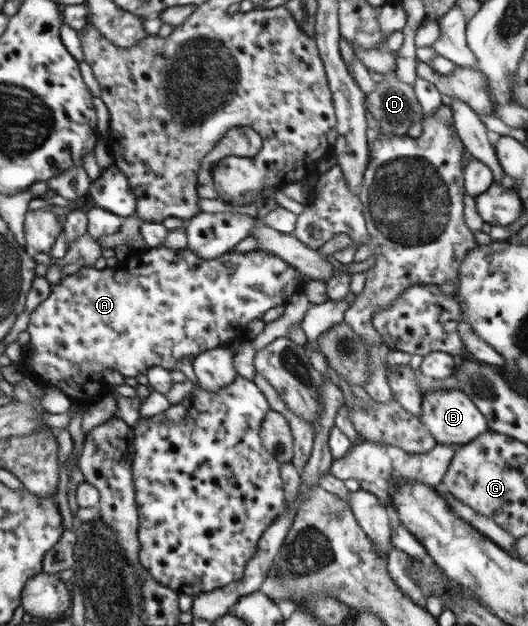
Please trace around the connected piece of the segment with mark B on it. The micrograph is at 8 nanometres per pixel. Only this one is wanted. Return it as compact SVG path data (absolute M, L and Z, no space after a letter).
M429 390L425 392L421 402L421 416L423 425L429 429L429 433L435 437L435 442L445 445L463 445L475 440L479 434L490 430L488 419L481 413L475 400L464 391L455 390Z

